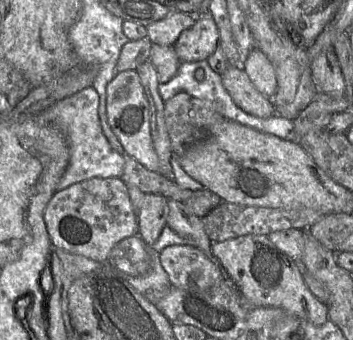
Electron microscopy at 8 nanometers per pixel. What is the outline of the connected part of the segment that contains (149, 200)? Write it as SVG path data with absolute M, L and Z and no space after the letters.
M145 194L138 211L138 236L151 247L167 225L168 199L160 194Z

